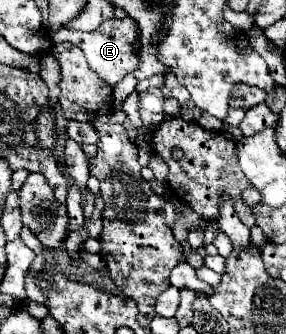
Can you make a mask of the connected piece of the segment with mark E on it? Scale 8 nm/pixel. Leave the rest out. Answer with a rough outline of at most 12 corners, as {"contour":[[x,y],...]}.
{"contour":[[110,18],[94,32],[60,28],[52,44],[78,46],[90,68],[118,84],[138,68],[132,18]]}

